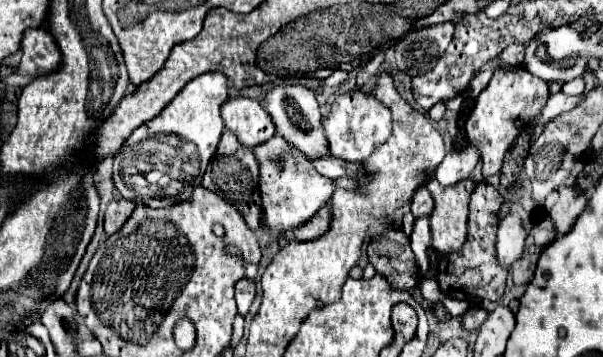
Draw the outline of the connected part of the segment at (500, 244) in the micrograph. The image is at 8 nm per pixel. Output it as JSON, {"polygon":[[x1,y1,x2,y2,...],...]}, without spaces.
{"polygon":[[507,216,503,218,503,222,499,222,499,230,497,230,497,242,495,242,495,250,497,250,497,262,499,266,511,266,525,250,525,230,521,226,519,216]]}

